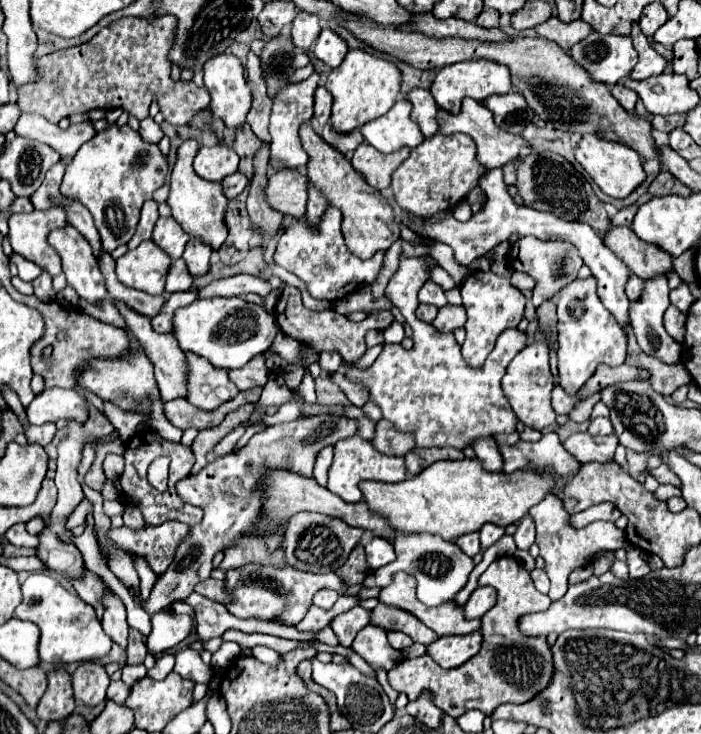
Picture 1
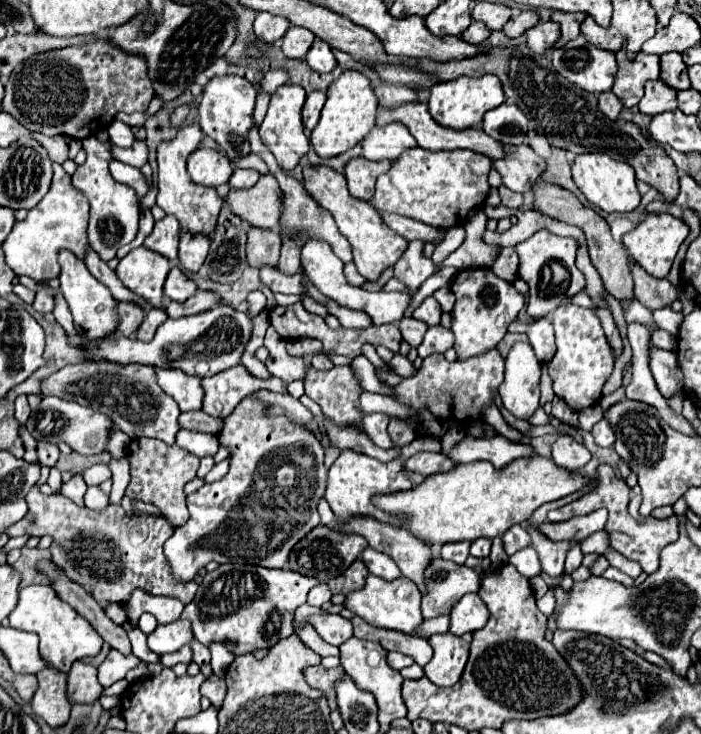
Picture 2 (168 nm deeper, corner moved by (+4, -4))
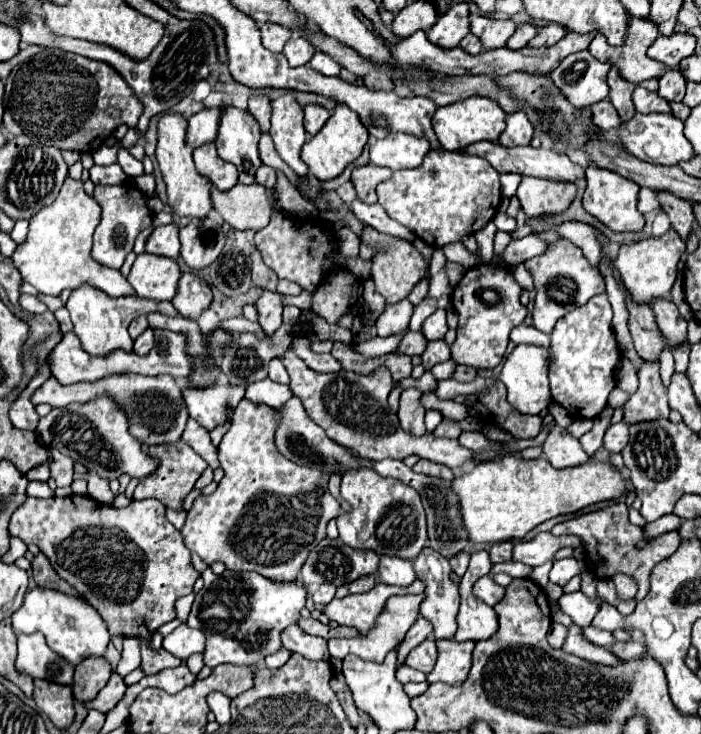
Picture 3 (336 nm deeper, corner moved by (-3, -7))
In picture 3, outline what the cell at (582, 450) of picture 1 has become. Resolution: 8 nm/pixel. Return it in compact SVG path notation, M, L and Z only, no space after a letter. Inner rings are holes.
M555 426L543 444L543 452L547 460L555 468L571 468L581 466L589 460L587 452L581 448L579 440L567 434L561 426Z

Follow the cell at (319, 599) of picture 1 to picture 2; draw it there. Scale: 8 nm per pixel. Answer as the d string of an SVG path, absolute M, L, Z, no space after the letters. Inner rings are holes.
M318 583L310 593L308 593L308 603L314 605L314 607L322 607L324 603L328 603L332 597L330 589L326 583Z

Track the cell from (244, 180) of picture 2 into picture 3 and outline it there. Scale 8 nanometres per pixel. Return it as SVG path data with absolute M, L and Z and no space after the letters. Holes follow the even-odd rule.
M261 164L261 168L255 174L255 182L257 184L263 184L265 188L273 188L275 186L275 170L271 166Z

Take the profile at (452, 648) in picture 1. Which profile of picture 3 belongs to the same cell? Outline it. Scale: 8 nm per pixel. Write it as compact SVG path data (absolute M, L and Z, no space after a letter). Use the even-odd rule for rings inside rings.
M437 640L437 664L427 674L427 682L443 682L449 686L461 686L471 670L471 652L475 642L457 640Z

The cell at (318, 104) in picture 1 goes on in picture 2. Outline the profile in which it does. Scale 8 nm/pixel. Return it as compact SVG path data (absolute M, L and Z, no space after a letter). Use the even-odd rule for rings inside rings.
M312 91L306 95L306 103L302 107L304 129L308 129L308 131L314 129L314 125L320 119L320 111L324 107L324 101L326 101L326 93L322 93L322 91Z

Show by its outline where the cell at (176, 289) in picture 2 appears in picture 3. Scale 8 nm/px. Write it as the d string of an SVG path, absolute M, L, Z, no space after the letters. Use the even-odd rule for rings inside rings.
M183 274L179 280L177 294L171 302L181 312L181 316L195 320L211 304L211 300L211 288L203 278L195 274Z

